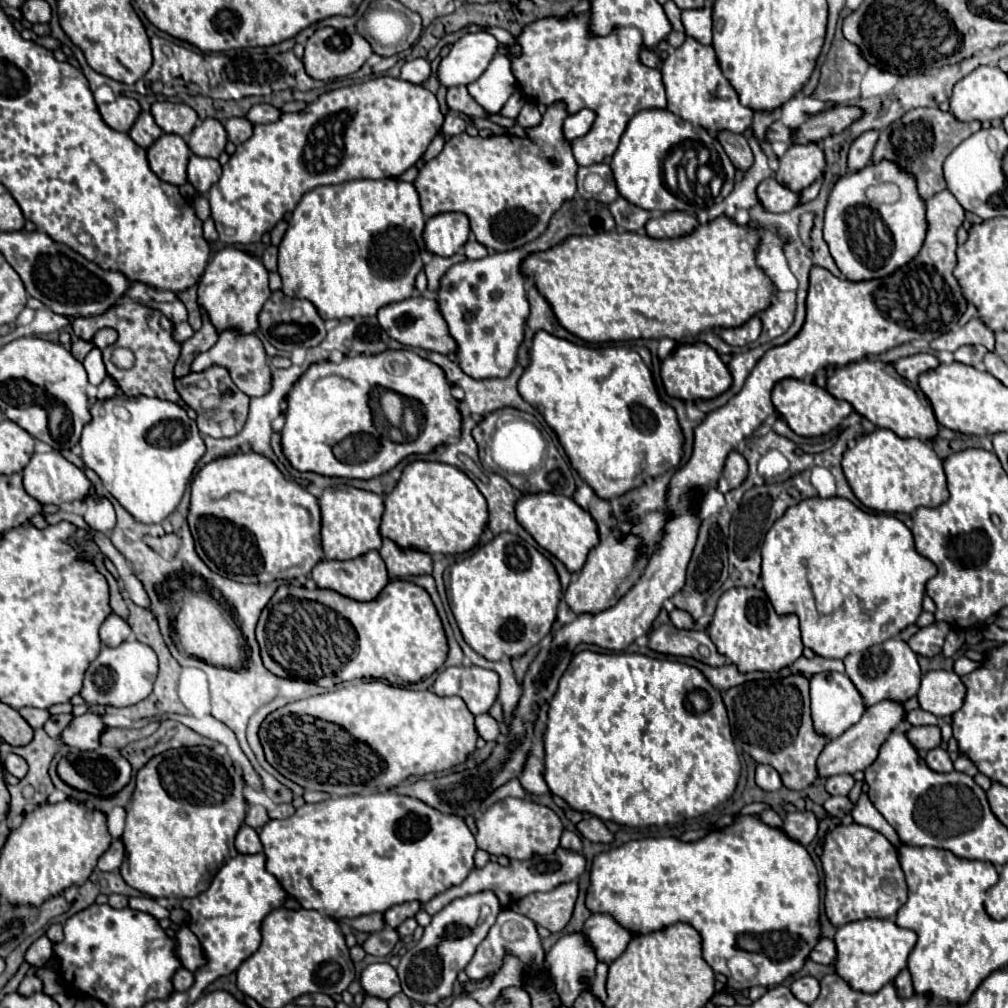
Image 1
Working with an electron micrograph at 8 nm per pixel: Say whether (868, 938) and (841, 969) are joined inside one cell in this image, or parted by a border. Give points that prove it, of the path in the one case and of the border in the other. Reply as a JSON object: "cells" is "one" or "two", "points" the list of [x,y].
{"cells":"one","points":[[876,953],[844,970]]}

